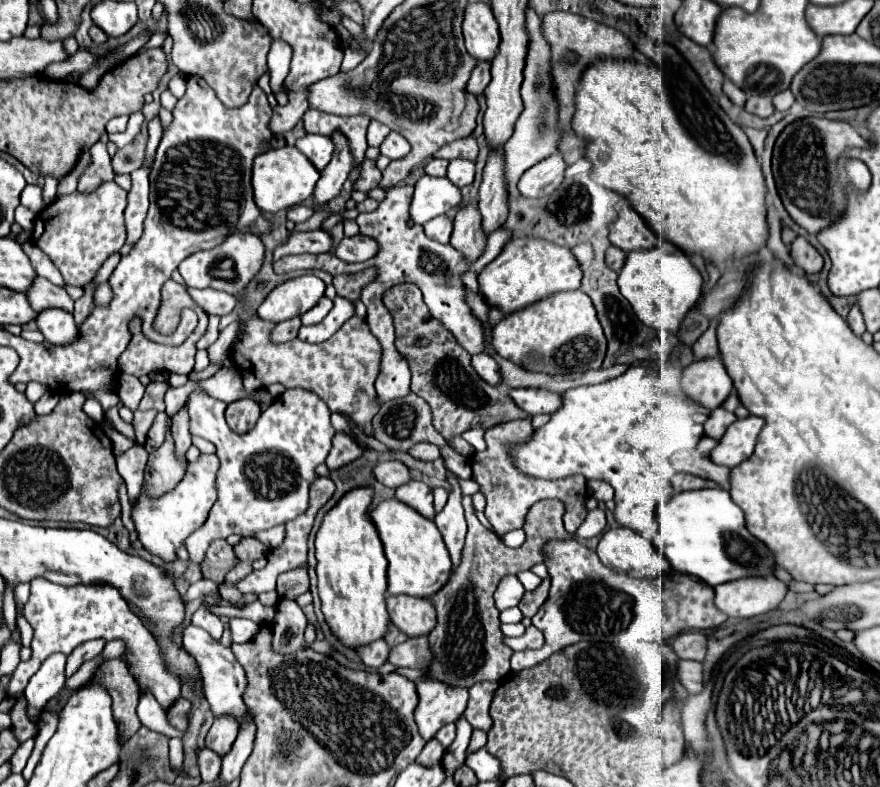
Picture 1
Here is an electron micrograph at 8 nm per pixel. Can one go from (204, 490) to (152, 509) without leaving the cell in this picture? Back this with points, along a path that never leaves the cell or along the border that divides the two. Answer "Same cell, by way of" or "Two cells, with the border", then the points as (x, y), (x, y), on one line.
Same cell, by way of (177, 508)

